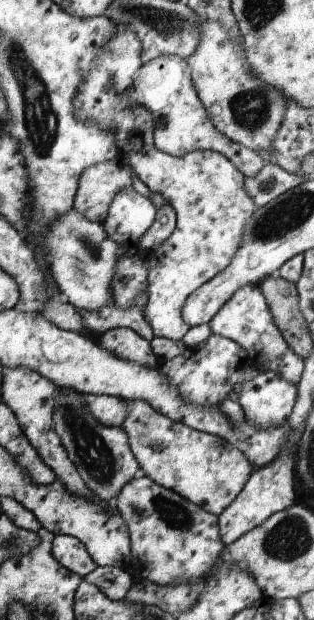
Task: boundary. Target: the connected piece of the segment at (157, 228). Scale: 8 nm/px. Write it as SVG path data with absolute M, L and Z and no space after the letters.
M171 203L161 205L157 210L151 228L140 238L141 253L155 250L173 232L176 225L176 212Z

